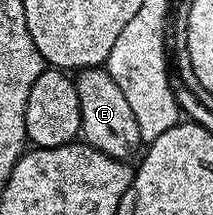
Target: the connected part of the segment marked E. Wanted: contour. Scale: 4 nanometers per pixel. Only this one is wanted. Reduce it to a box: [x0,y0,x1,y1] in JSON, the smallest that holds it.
[74,67,142,161]

